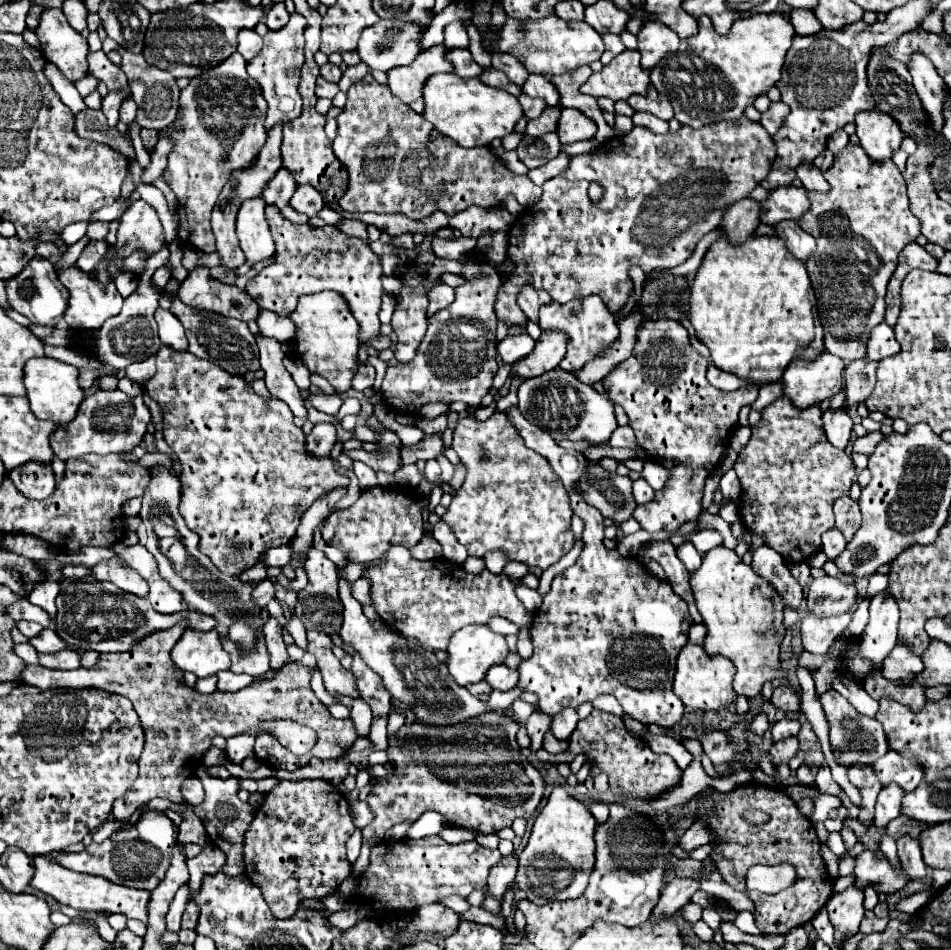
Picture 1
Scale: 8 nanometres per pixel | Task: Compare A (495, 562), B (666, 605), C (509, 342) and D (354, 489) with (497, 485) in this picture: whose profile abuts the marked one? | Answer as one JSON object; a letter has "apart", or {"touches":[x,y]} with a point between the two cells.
{"A":{"touches":[498,549]},"B":{"touches":[544,457]},"C":"apart","D":"apart"}

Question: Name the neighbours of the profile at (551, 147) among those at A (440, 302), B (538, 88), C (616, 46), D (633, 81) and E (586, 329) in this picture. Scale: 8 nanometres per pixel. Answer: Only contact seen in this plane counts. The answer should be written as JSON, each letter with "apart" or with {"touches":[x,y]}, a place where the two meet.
{"A":"apart","B":"apart","C":"apart","D":"apart","E":"apart"}

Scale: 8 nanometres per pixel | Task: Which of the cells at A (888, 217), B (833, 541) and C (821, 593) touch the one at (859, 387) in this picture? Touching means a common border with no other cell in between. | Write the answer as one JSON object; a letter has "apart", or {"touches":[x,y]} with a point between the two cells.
{"A":{"touches":[855,359]},"B":"apart","C":"apart"}

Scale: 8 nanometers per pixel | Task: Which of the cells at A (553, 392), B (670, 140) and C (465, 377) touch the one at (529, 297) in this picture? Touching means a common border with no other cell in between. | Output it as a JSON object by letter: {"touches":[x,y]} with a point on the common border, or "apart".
{"A":"apart","B":{"touches":[533,286]},"C":"apart"}

